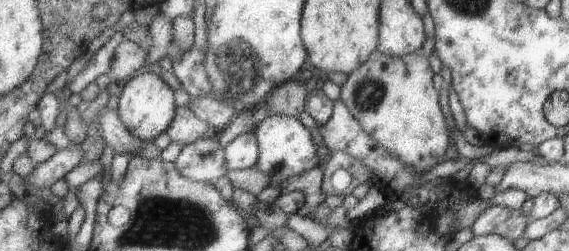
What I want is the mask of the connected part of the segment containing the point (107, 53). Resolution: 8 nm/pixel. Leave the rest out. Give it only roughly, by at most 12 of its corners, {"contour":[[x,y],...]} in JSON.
{"contour":[[117,31],[95,52],[67,87],[81,92],[100,74],[107,74],[114,48],[125,40]]}

